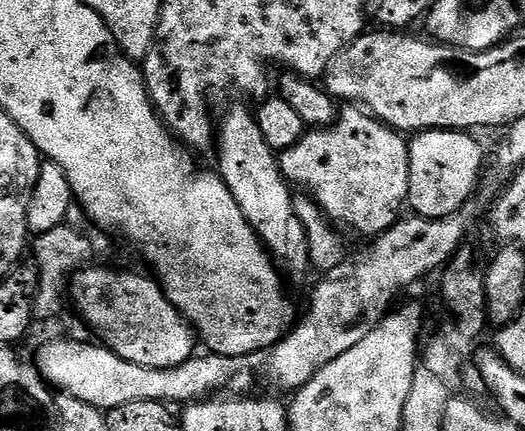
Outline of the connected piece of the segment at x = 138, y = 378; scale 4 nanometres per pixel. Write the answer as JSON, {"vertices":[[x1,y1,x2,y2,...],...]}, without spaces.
{"vertices":[[468,201,461,210,449,217,400,218,398,223,372,242,375,244,368,251,326,272,311,295,307,312,304,315,302,312,295,326,272,347,256,351,254,355,230,359,228,355,199,353,176,367,149,369,145,365,133,365,133,361,125,361,102,345,94,347,91,343,78,343,75,339,51,339,40,345,39,352,33,358,34,366,39,368,39,374,52,388,60,387,60,392,77,397,79,401,85,401,104,413,133,401,190,405,216,393,226,392,223,390,230,383,235,387,247,387,258,371,273,386,294,393,329,361,335,361,341,357,341,353,353,349,361,337,368,335,379,320,388,314,392,306,390,303,406,287,413,286,426,271,438,272,450,263,451,256,464,244,463,237,478,215,478,205,475,201]]}

